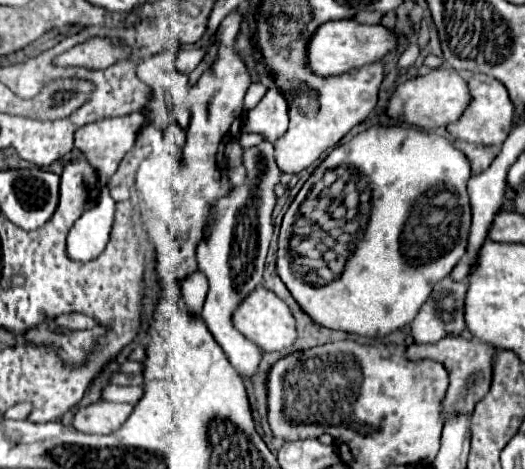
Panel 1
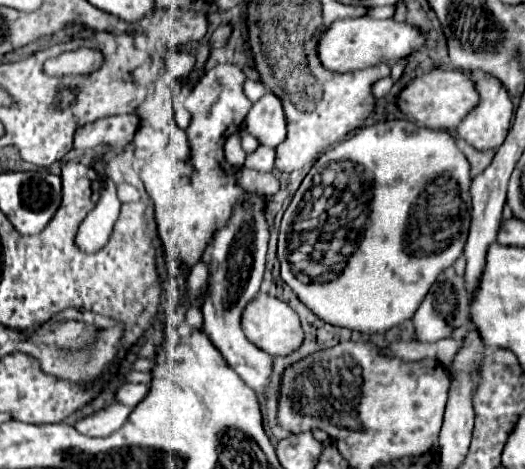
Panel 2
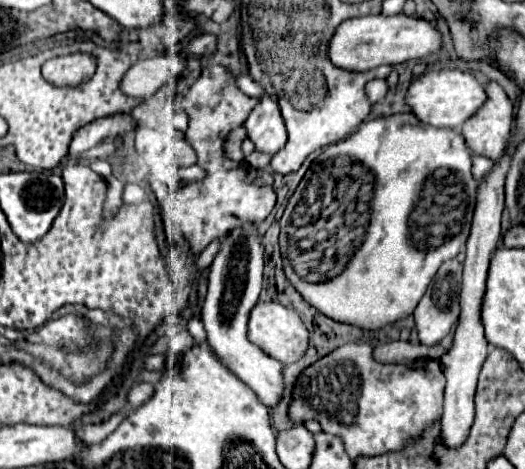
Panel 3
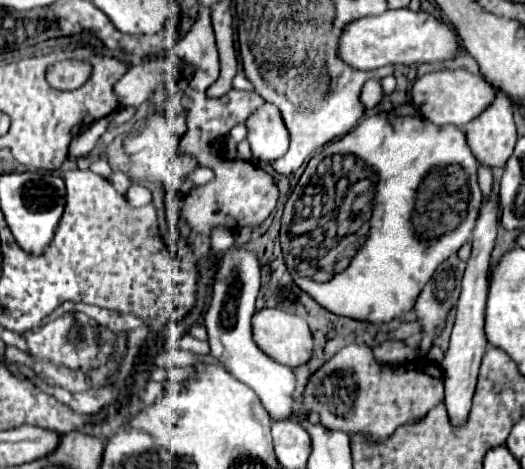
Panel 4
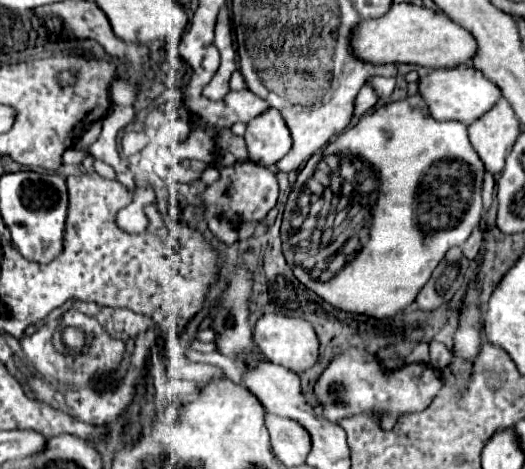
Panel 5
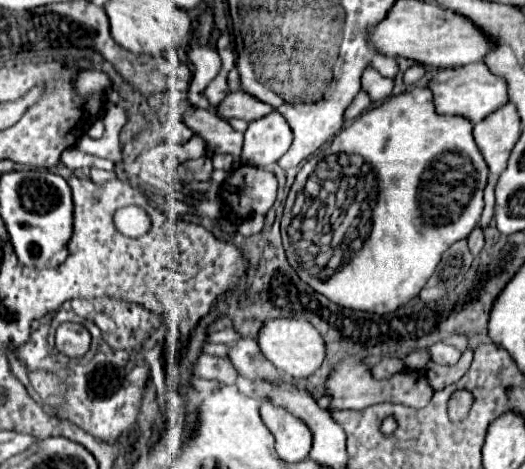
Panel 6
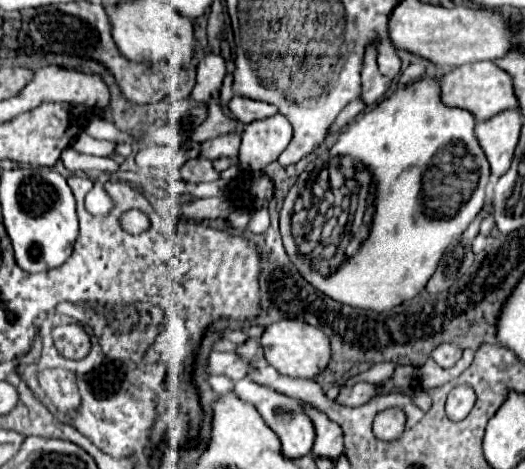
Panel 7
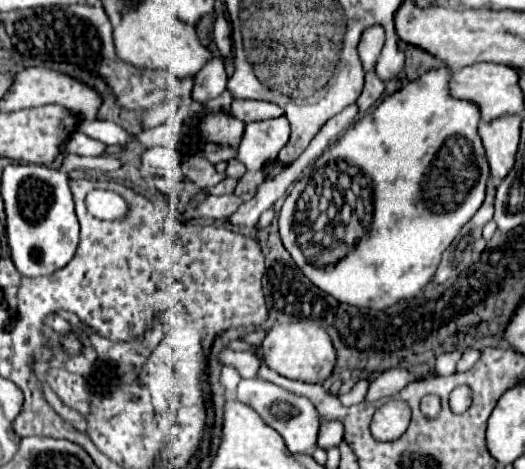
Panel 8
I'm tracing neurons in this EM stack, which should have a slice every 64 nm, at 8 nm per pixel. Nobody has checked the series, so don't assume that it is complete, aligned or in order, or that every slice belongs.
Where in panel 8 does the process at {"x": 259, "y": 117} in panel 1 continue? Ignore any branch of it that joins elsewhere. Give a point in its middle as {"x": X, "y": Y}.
{"x": 263, "y": 141}

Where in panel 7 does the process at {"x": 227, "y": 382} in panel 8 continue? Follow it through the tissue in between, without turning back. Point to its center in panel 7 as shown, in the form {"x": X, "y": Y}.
{"x": 220, "y": 385}

